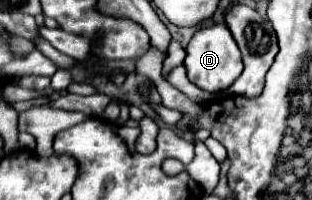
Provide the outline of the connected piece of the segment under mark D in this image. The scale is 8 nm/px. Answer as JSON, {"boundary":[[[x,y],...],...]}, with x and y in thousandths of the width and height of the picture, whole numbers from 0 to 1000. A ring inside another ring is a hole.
{"boundary":[[[683,120],[631,150],[599,230],[599,290],[593,290],[593,340],[606,400],[663,450],[663,460],[708,460],[728,450],[760,380],[779,360],[779,310],[772,310],[772,260],[760,240],[760,210],[747,200],[747,170],[734,160],[728,120]]]}

